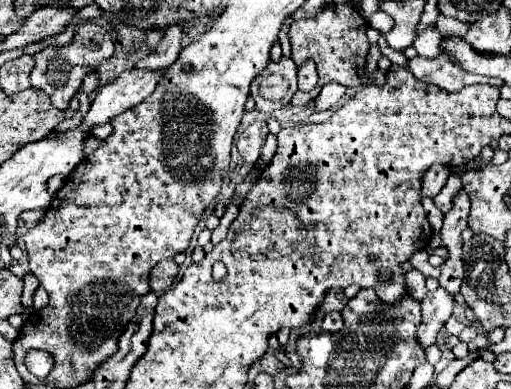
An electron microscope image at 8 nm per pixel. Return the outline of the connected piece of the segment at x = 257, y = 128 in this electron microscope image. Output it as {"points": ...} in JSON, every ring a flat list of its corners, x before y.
{"points":[[256,121,252,125,248,125,238,141,238,151,242,155,242,159,248,165,256,165,256,161,260,159,260,151,264,147,264,141,268,137,268,123,266,121]]}

